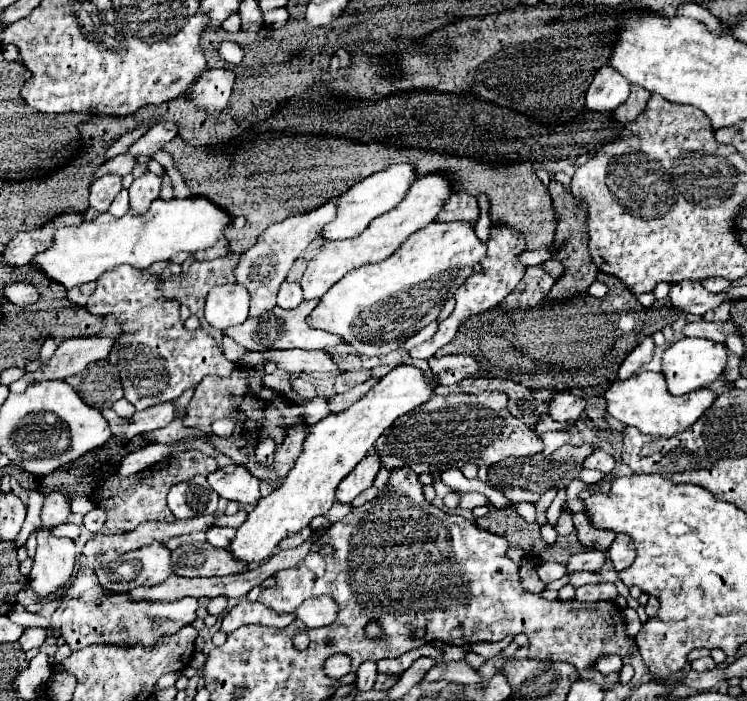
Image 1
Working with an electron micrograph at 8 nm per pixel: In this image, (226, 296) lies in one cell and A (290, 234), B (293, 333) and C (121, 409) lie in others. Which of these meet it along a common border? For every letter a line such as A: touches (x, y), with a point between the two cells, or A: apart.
A: touches (248, 295)
B: touches (236, 325)
C: apart

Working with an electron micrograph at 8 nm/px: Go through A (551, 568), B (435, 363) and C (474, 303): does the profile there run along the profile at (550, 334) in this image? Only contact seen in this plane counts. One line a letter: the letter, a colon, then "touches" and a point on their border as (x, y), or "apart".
A: apart
B: touches (477, 360)
C: touches (471, 317)

